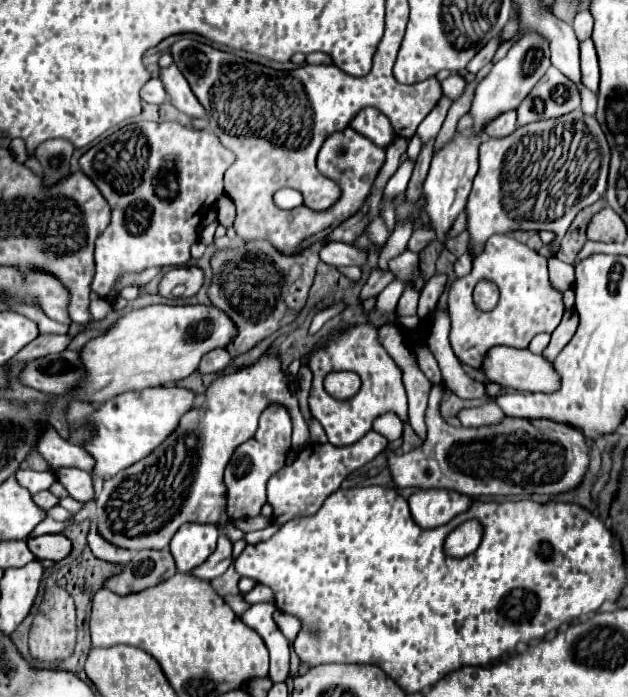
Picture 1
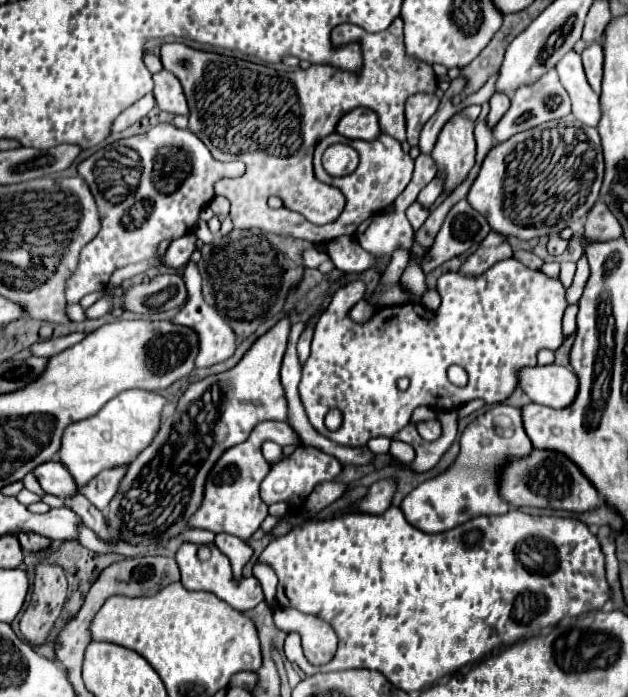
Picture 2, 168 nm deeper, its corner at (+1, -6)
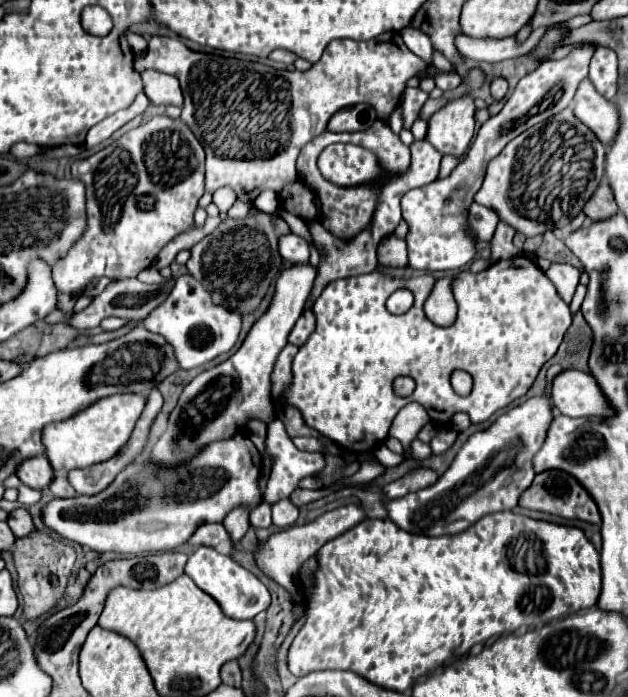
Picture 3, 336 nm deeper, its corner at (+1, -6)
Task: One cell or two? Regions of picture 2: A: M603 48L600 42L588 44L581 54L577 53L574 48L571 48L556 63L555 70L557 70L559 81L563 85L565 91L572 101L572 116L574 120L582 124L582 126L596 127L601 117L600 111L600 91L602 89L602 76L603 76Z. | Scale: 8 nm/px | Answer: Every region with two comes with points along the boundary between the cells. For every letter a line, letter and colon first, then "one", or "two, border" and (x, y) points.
A: two, border (581, 54), (585, 78), (588, 84), (599, 94)

